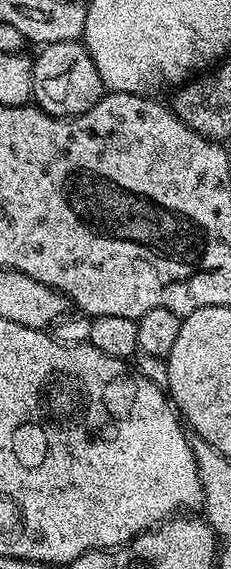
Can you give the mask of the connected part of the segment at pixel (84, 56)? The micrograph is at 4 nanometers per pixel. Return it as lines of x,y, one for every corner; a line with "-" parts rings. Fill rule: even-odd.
83,41
40,46
38,52
40,55
32,58
32,102
47,114
55,118
76,118
104,97
104,81

